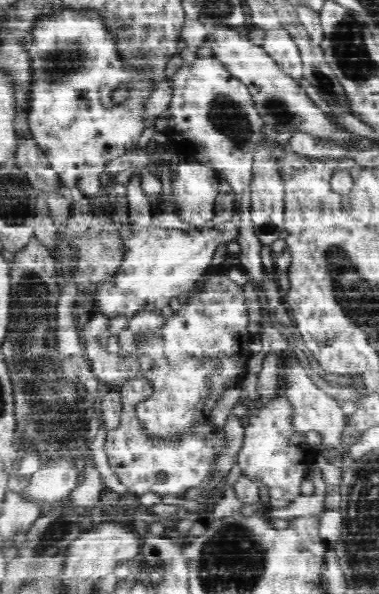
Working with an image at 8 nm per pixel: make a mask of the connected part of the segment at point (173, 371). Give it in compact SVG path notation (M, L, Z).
M213 272L204 282L202 290L190 298L190 302L183 300L182 310L167 320L160 333L150 337L136 336L141 346L138 355L121 358L100 346L104 342L100 334L109 323L106 316L100 313L94 315L86 328L86 358L90 358L96 376L104 380L108 389L119 389L132 372L148 374L155 383L155 392L150 397L138 397L135 401L138 418L146 424L150 433L172 435L187 427L194 419L210 415L218 396L231 379L243 375L242 368L228 370L230 348L248 344L248 314L240 286L225 273L224 276L214 276Z

